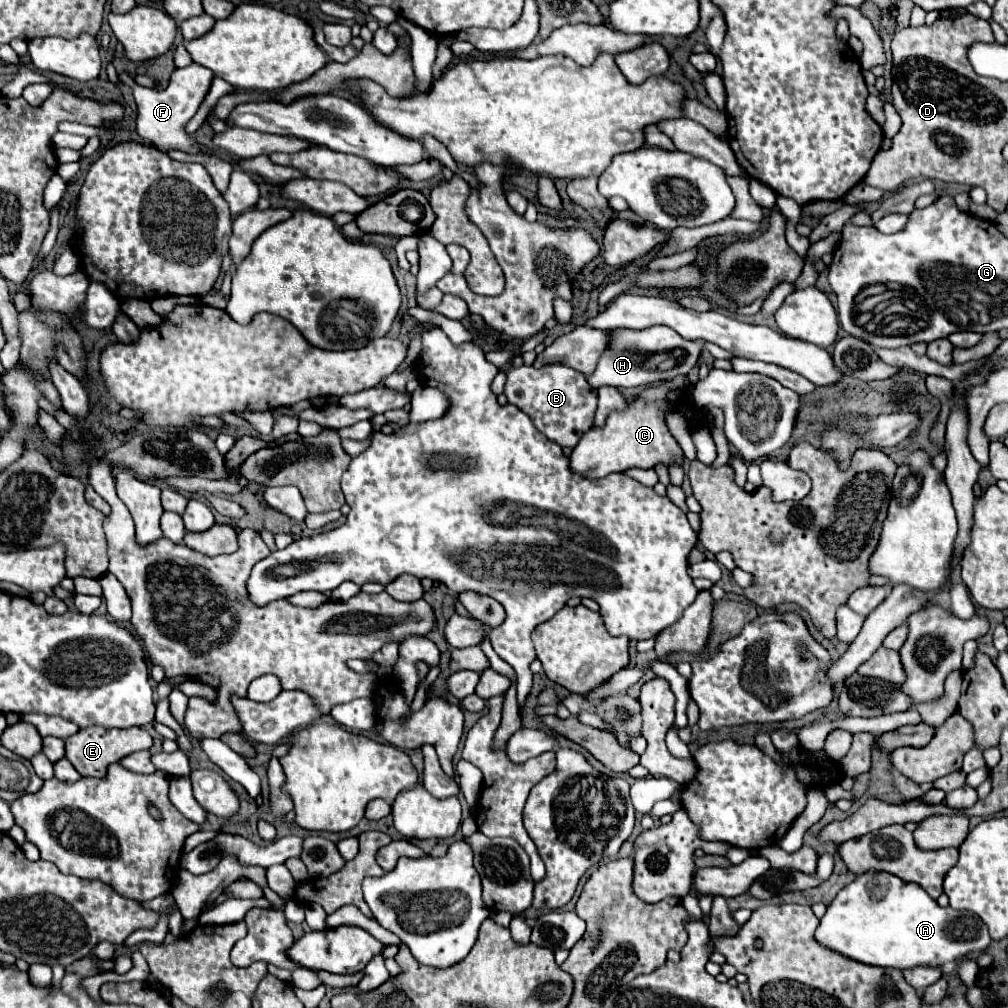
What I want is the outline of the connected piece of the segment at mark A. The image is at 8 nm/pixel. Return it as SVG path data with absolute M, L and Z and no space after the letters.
M864 872L828 904L814 940L862 964L906 970L912 966L942 966L944 962L956 962L960 956L984 952L990 934L976 914L938 906L914 882L904 882L888 872Z

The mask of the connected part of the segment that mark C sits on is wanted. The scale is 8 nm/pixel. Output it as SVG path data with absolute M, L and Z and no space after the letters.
M686 376L682 378L672 378L666 382L652 384L644 388L634 402L626 402L622 410L614 410L608 414L604 426L592 426L578 446L574 448L570 456L570 468L586 478L598 480L604 478L612 472L626 472L630 468L654 468L656 464L672 466L684 464L684 454L676 438L670 434L666 426L666 414L678 412L686 416L686 424L690 428L702 426L706 422L706 412L704 410L682 410L686 406L688 396L682 394L678 398L670 398L670 392L684 392L686 390Z

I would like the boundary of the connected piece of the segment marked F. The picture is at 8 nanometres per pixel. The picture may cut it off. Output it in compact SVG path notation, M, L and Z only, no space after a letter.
M192 64L192 66L186 66L186 68L174 70L166 90L150 90L150 88L138 86L130 76L122 74L122 82L132 88L134 100L136 100L136 106L138 106L136 132L144 140L154 142L154 146L158 146L164 152L170 150L170 148L178 148L178 150L188 152L188 136L184 136L184 126L196 114L198 106L202 104L204 96L208 94L212 78L214 78L214 74L208 68Z

